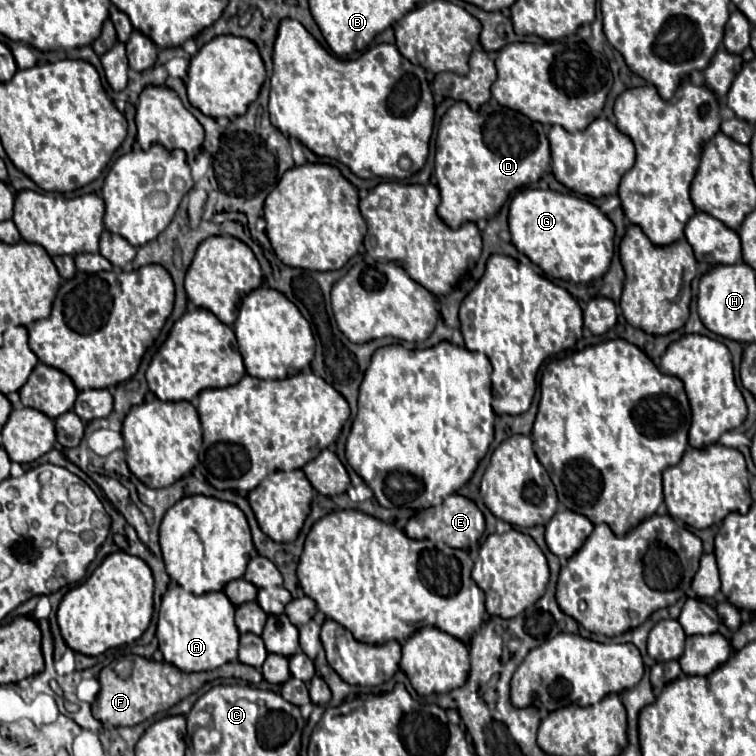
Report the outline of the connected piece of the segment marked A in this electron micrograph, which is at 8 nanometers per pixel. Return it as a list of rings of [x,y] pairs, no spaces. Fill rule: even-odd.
[[[171,586],[163,594],[159,618],[157,618],[157,640],[159,650],[163,652],[163,658],[177,666],[183,672],[205,672],[215,670],[227,662],[237,660],[237,646],[239,646],[239,630],[235,626],[235,606],[223,592],[207,592],[207,594],[191,594],[185,592],[181,586]]]

